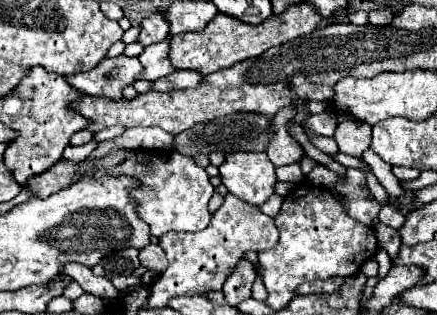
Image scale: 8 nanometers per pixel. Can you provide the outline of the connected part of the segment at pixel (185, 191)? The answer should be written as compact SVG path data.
M131 150L127 154L127 162L115 166L115 170L99 170L99 176L135 176L141 180L143 188L131 192L131 196L139 202L139 216L149 224L153 236L163 236L169 230L175 232L199 232L203 230L211 214L207 210L209 198L213 196L213 186L203 168L199 168L193 158L175 152L145 152Z

